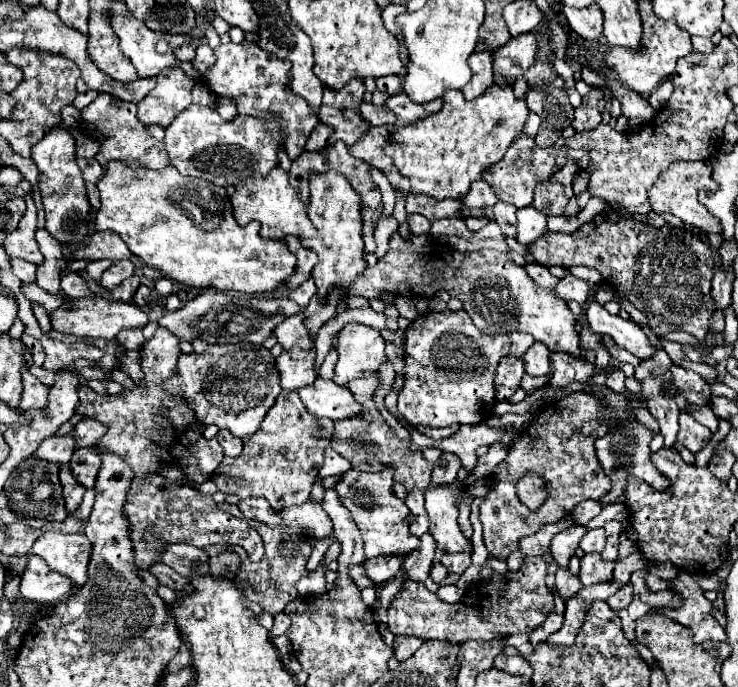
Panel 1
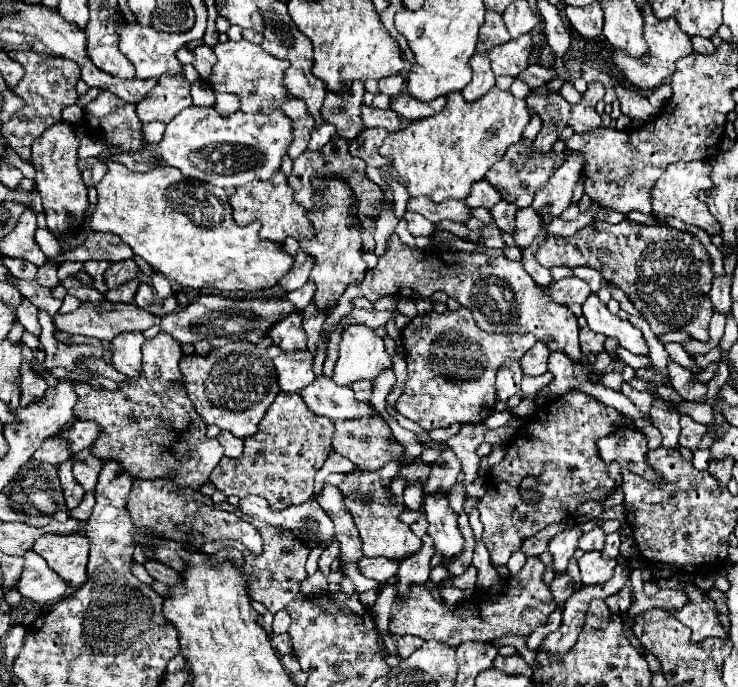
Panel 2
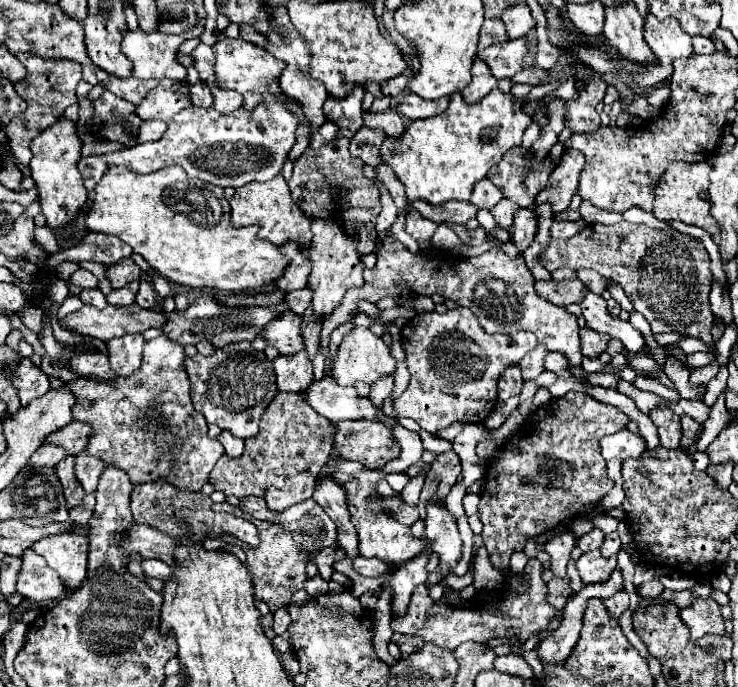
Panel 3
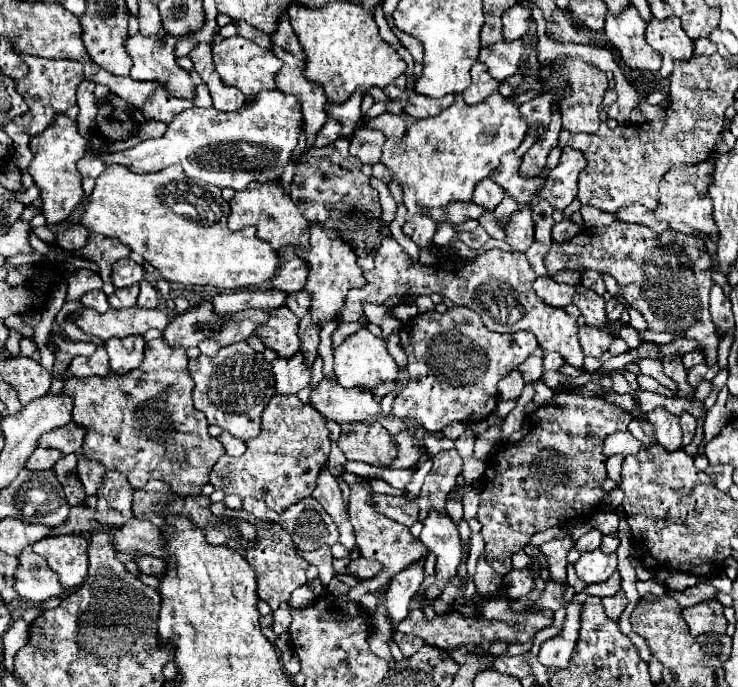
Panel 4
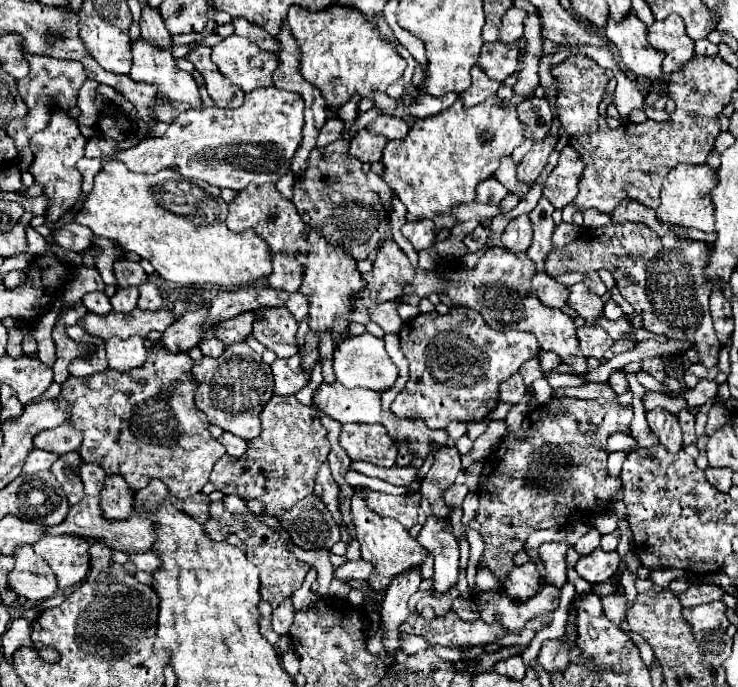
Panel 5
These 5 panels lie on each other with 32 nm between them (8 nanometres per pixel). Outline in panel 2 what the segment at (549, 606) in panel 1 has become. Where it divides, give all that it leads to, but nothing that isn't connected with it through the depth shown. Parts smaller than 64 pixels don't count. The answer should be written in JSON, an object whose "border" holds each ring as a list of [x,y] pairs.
{"border":[[[528,558],[522,572],[512,576],[510,580],[504,580],[496,586],[492,586],[492,590],[502,590],[502,602],[496,602],[498,598],[494,598],[494,602],[488,602],[486,606],[474,606],[474,604],[446,604],[432,598],[430,590],[424,584],[418,584],[416,588],[412,588],[412,596],[408,596],[408,600],[404,602],[404,608],[400,608],[400,612],[396,612],[396,608],[392,608],[390,612],[390,632],[392,634],[412,634],[412,636],[420,636],[424,640],[436,640],[440,644],[446,644],[450,648],[460,646],[466,640],[474,640],[474,642],[490,642],[508,634],[530,634],[536,626],[544,624],[548,620],[548,616],[556,610],[556,606],[552,604],[552,594],[548,592],[548,586],[542,580],[542,572],[544,572],[544,564],[540,562],[540,558]]]}

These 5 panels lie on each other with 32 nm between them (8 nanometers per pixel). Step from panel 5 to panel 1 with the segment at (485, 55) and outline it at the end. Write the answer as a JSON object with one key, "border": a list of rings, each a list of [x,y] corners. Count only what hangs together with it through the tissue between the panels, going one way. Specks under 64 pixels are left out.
{"border":[[[528,32],[524,36],[510,38],[508,44],[496,48],[492,52],[492,68],[496,74],[518,78],[534,64],[534,54],[536,54],[536,36]]]}

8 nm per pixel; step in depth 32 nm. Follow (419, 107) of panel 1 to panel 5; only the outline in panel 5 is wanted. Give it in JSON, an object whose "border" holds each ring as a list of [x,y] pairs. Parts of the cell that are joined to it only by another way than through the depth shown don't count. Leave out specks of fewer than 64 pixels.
{"border":[[[448,92],[448,96],[428,96],[428,94],[420,94],[410,106],[410,114],[416,118],[428,118],[434,116],[442,110],[446,110],[448,106],[452,106],[456,102],[458,94],[456,92]]]}

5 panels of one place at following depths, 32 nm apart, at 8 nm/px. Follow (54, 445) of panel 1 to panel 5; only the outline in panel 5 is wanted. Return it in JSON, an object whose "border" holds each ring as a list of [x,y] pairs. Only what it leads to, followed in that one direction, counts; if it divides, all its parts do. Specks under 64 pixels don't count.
{"border":[[[32,450],[24,462],[22,472],[24,474],[36,474],[40,470],[48,470],[50,464],[58,458],[58,454],[54,452],[46,452],[46,450]]]}

